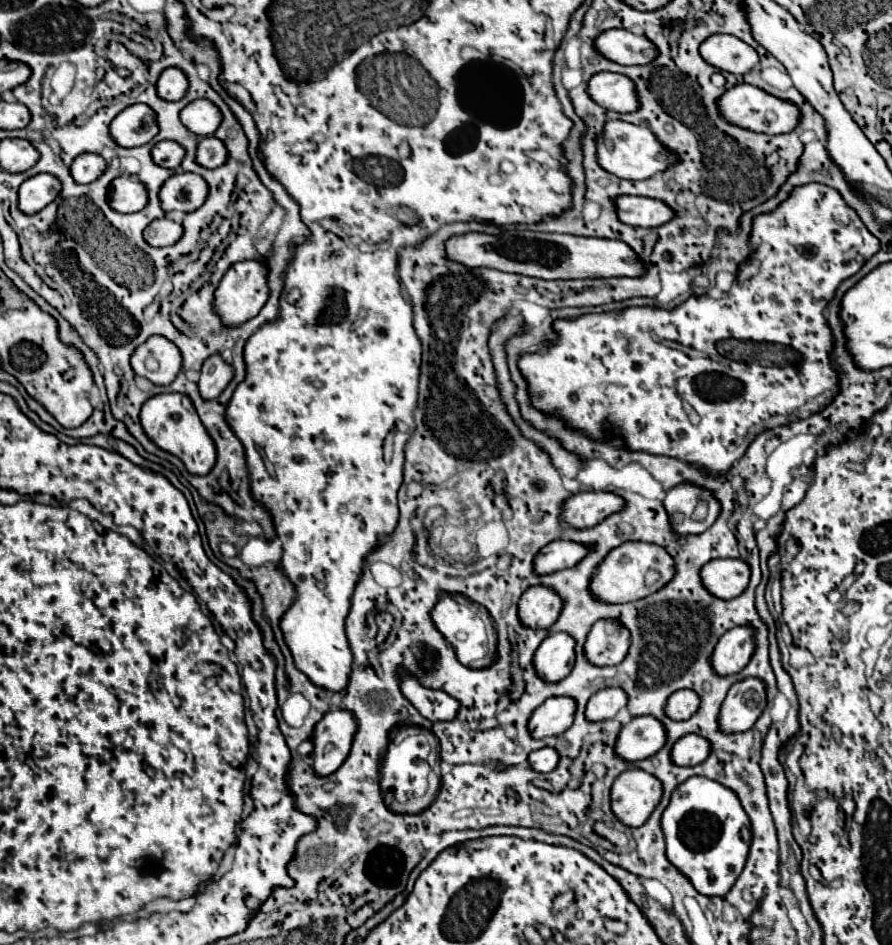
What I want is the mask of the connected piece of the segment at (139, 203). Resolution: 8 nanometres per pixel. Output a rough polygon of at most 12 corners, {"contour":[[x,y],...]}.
{"contour":[[133,176],[111,182],[109,204],[117,212],[147,206],[147,186]]}

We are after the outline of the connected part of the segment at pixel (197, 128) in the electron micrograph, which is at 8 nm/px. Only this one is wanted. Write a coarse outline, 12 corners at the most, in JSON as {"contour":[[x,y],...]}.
{"contour":[[207,98],[181,110],[181,122],[197,136],[213,136],[223,122]]}

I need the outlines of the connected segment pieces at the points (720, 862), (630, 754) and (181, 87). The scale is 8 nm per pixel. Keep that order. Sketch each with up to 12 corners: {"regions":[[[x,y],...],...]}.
{"regions":[[[705,776],[663,812],[669,862],[723,896],[745,866],[751,820]],[[637,716],[621,728],[617,756],[643,760],[667,742],[653,716]],[[167,68],[159,76],[157,94],[181,100],[189,90],[183,70]]]}

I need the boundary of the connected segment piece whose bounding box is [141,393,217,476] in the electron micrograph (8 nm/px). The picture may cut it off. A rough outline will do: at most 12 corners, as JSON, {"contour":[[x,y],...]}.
{"contour":[[180,393],[141,408],[147,436],[191,474],[209,474],[217,448]]}

